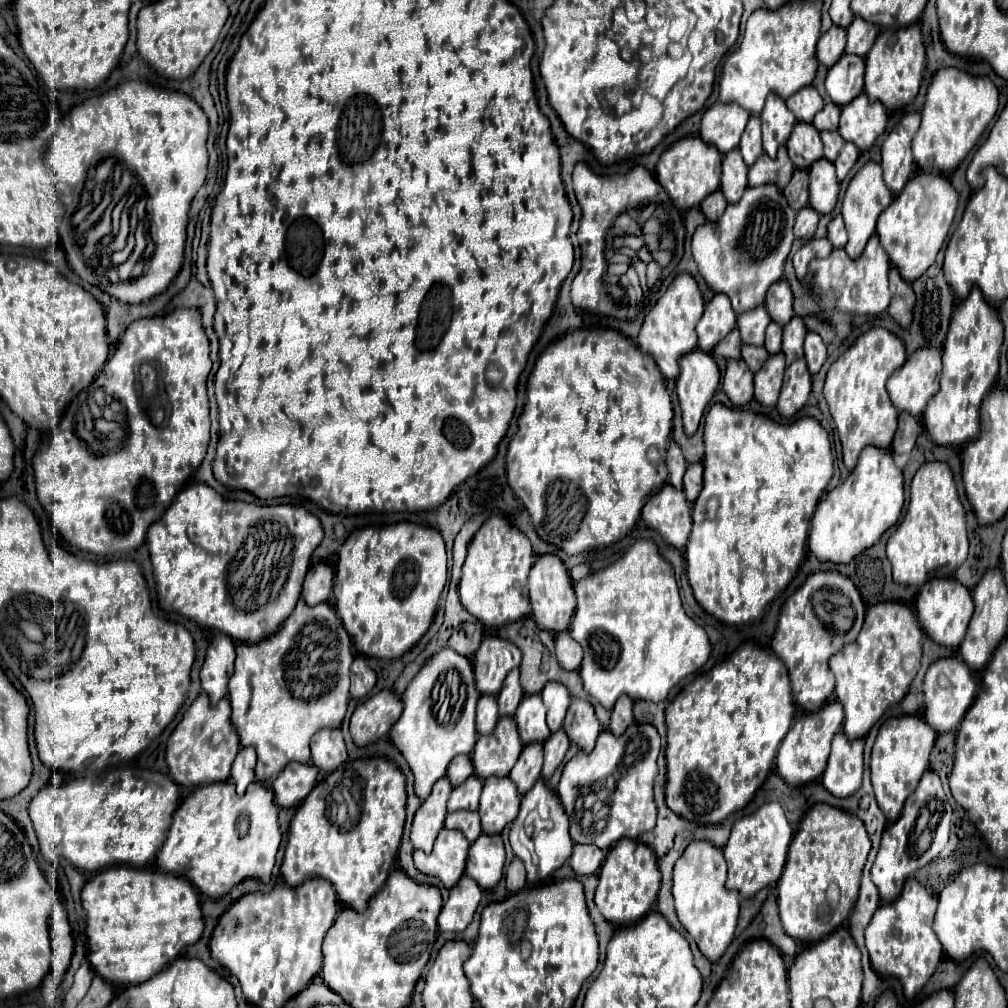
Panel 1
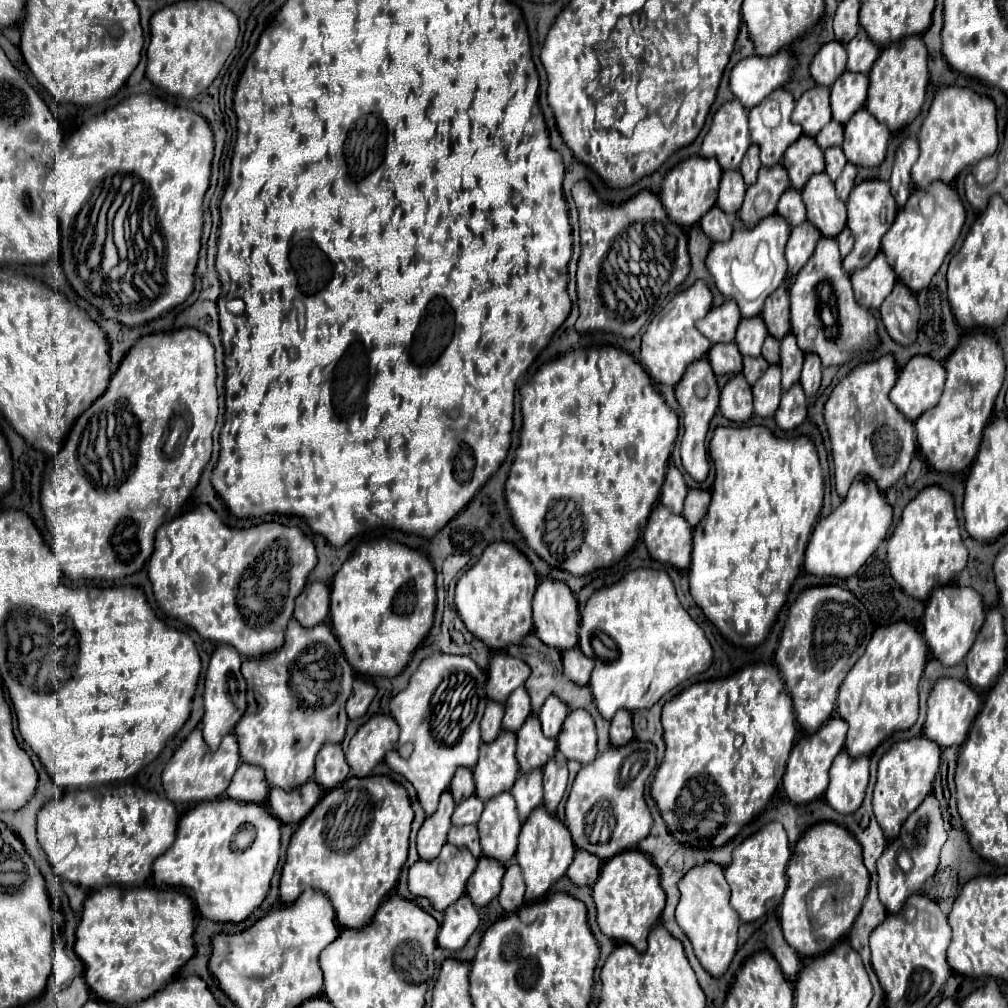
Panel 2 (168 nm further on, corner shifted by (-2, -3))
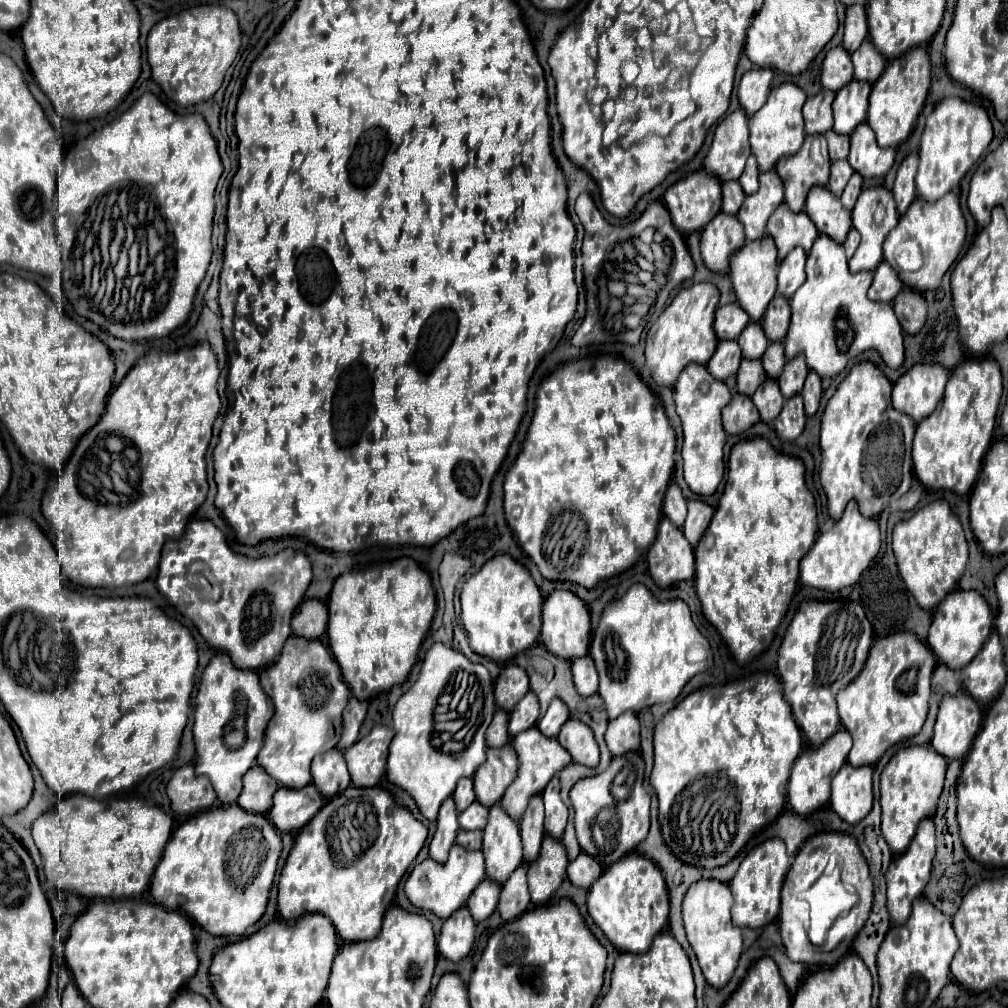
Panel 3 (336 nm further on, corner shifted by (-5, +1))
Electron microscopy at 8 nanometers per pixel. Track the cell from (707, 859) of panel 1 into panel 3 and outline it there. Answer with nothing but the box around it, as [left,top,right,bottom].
[683,878,743,988]

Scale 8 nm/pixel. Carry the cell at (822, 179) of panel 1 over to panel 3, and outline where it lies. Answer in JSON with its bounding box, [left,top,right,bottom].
[805,186,851,242]

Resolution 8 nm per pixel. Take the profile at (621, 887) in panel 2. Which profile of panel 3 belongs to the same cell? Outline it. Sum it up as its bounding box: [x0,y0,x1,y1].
[587,852,667,954]

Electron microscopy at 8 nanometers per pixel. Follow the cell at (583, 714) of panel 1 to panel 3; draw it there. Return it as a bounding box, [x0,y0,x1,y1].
[557,718,599,766]

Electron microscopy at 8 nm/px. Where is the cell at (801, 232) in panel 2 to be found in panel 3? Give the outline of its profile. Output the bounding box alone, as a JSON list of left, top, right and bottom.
[777,248,807,298]

